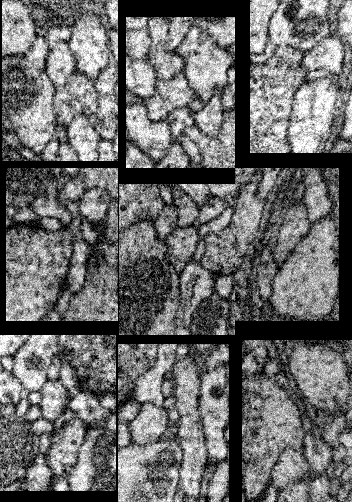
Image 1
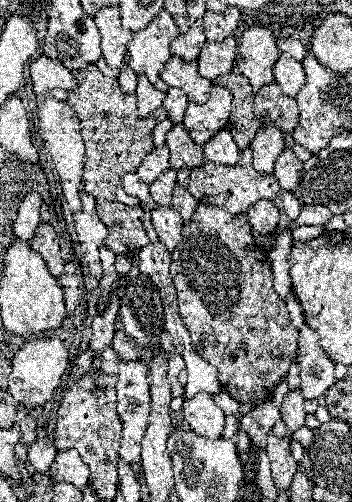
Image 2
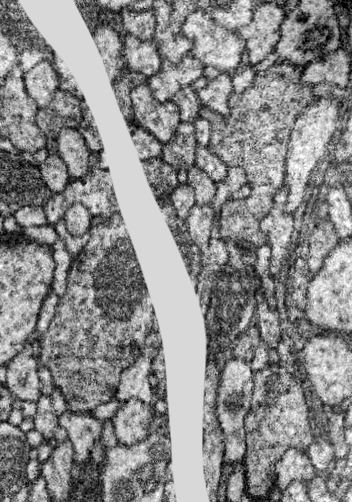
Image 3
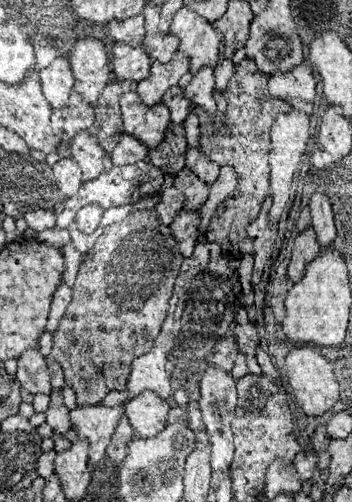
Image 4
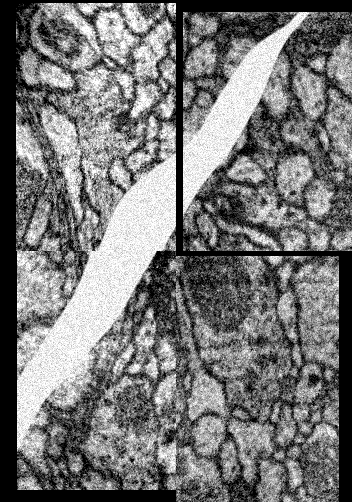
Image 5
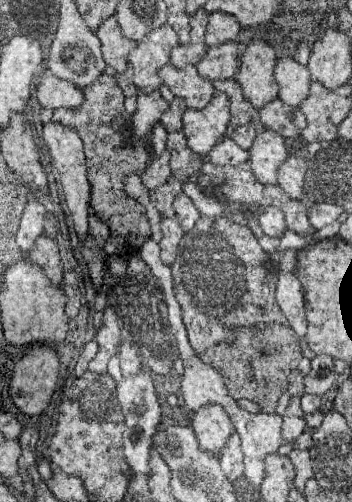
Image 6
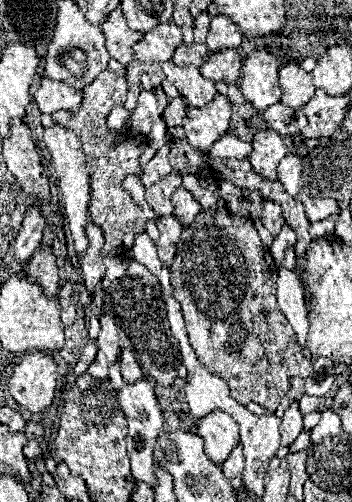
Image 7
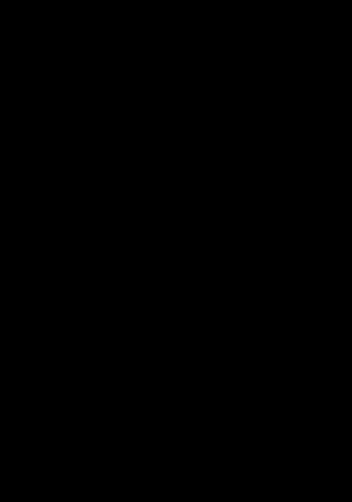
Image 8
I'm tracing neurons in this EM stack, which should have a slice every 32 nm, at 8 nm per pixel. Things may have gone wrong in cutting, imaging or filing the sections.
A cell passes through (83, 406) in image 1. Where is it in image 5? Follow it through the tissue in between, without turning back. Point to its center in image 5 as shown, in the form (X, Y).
(252, 440)

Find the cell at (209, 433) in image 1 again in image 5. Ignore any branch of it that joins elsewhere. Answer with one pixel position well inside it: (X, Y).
(172, 397)

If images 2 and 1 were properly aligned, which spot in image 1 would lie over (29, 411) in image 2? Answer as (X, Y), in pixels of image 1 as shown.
(330, 416)

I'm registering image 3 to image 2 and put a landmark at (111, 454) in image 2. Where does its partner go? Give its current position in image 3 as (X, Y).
(254, 450)

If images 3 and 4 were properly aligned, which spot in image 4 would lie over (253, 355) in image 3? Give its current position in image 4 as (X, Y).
(234, 363)

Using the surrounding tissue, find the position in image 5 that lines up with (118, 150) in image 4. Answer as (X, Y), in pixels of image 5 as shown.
(254, 168)

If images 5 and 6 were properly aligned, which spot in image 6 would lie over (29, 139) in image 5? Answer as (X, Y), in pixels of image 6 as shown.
(27, 146)

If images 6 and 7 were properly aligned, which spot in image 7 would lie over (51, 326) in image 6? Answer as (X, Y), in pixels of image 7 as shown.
(47, 333)

